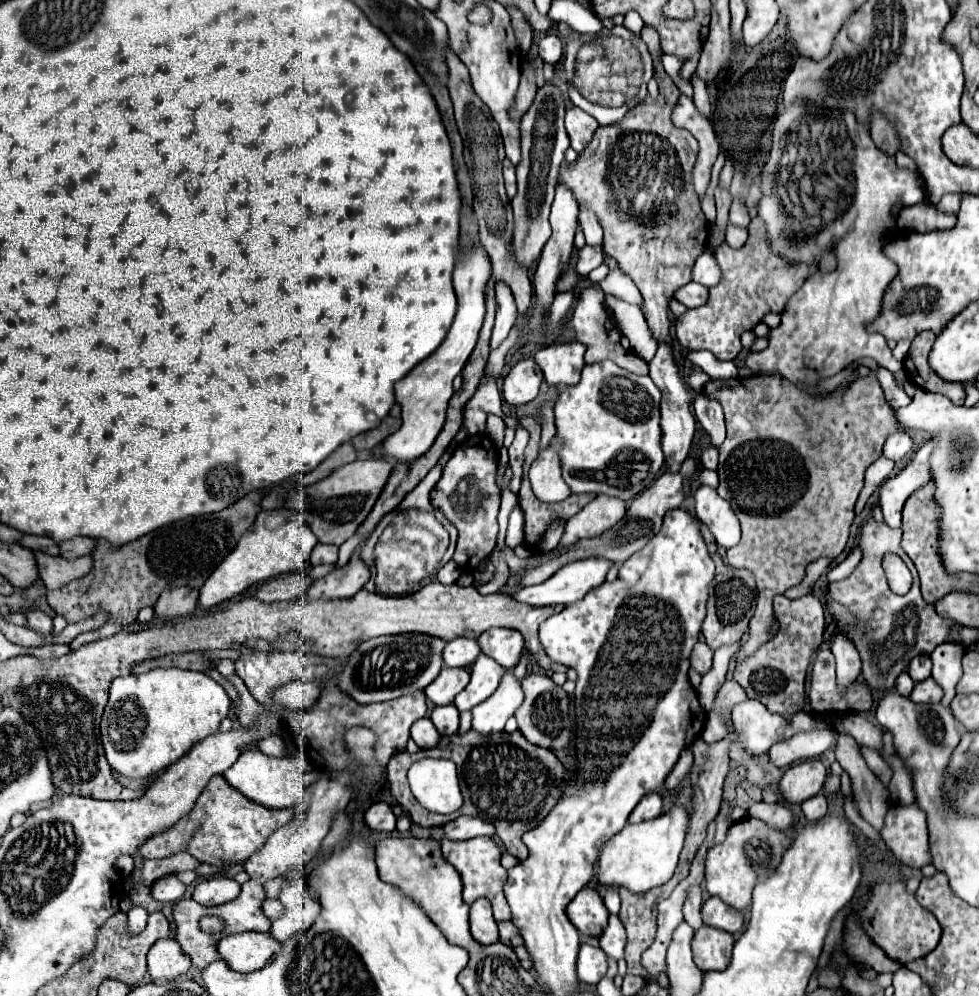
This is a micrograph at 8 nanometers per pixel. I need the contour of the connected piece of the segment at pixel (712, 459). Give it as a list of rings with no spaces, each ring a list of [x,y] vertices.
[[[704,448],[702,456],[700,456],[700,462],[702,462],[704,468],[716,470],[716,466],[718,466],[718,450],[716,448]]]

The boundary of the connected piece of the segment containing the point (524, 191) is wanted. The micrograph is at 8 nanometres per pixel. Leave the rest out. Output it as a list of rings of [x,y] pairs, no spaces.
[[[544,84],[542,88],[538,88],[534,104],[522,116],[520,132],[522,132],[522,162],[516,166],[518,194],[512,200],[514,208],[512,250],[516,262],[524,270],[528,270],[532,262],[540,258],[542,246],[550,238],[548,214],[554,200],[554,186],[558,182],[558,170],[560,164],[564,162],[564,154],[570,148],[570,138],[564,130],[564,100],[562,92],[556,86]]]

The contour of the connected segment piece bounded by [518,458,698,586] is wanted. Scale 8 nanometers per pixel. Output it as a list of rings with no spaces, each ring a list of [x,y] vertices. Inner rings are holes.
[[[686,458],[686,462],[682,464],[680,472],[678,474],[670,474],[670,472],[664,472],[650,488],[646,488],[642,494],[638,494],[626,516],[610,530],[606,530],[602,536],[596,536],[596,538],[584,538],[584,540],[578,540],[576,544],[572,546],[562,546],[558,550],[558,556],[556,558],[550,558],[550,560],[542,560],[542,564],[538,566],[528,566],[524,572],[518,574],[518,584],[520,586],[532,586],[532,584],[540,584],[544,580],[548,580],[552,574],[556,574],[558,568],[562,568],[564,564],[568,562],[574,562],[574,560],[584,560],[584,558],[606,558],[610,562],[624,562],[628,560],[634,552],[638,552],[648,540],[652,540],[660,526],[662,526],[662,518],[668,510],[674,510],[674,508],[680,508],[680,504],[684,502],[684,494],[682,494],[682,482],[688,478],[694,476],[694,472],[698,470],[696,462],[692,458]]]

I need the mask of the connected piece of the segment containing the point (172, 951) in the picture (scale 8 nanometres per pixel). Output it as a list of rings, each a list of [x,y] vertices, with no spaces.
[[[174,938],[158,940],[148,952],[148,974],[154,980],[174,980],[192,968],[190,956]]]

